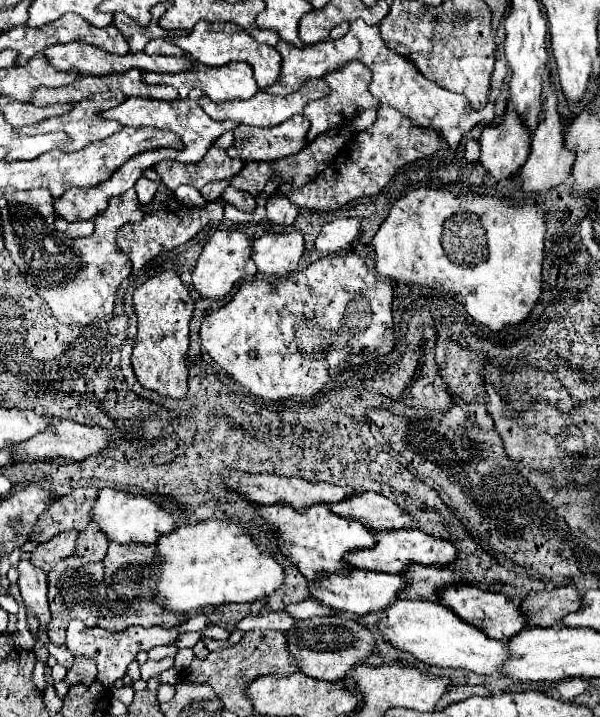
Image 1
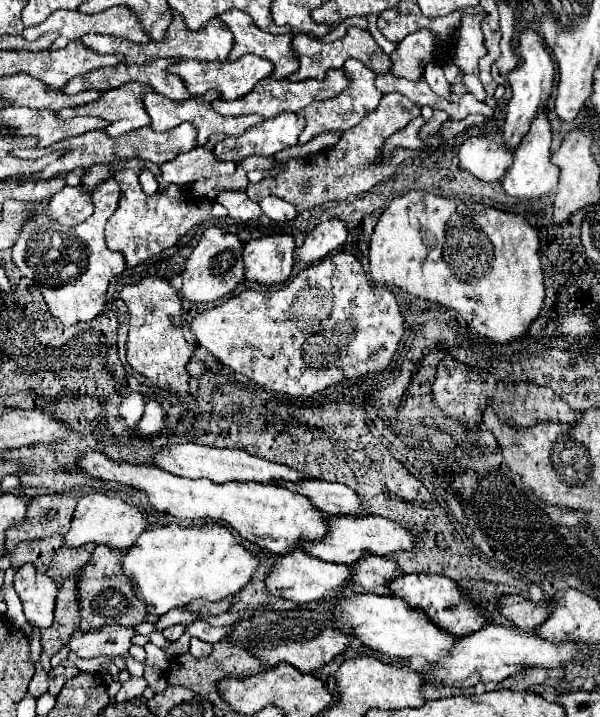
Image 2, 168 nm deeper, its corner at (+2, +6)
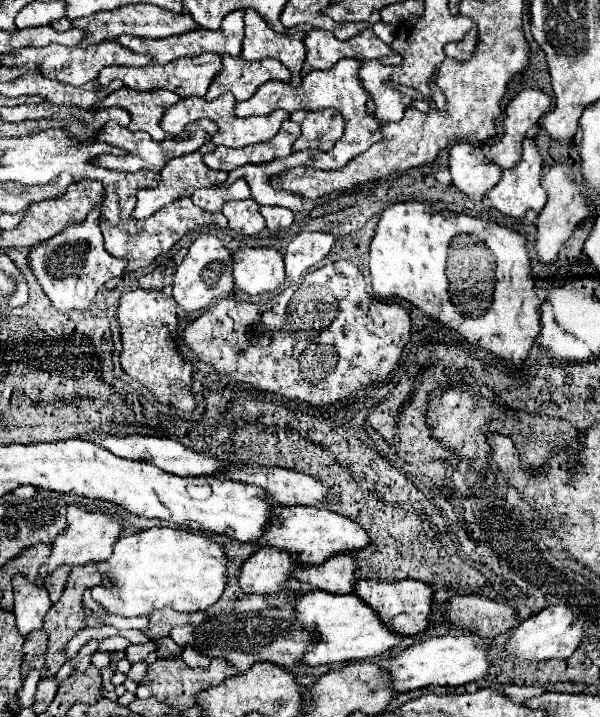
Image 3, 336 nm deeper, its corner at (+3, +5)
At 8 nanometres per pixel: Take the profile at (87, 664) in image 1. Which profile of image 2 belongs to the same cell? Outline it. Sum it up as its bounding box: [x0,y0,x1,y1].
[48,661,80,695]

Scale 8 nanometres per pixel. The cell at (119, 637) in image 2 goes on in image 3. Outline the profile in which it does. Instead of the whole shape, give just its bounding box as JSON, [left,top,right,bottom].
[73,640,99,672]

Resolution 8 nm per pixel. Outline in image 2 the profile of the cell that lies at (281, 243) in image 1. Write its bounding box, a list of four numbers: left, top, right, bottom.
[244,235,294,285]

